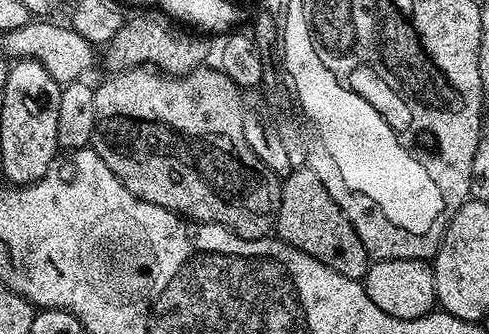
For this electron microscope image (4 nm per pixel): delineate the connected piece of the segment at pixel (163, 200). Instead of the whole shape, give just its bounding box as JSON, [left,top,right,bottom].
[91,65,282,239]

